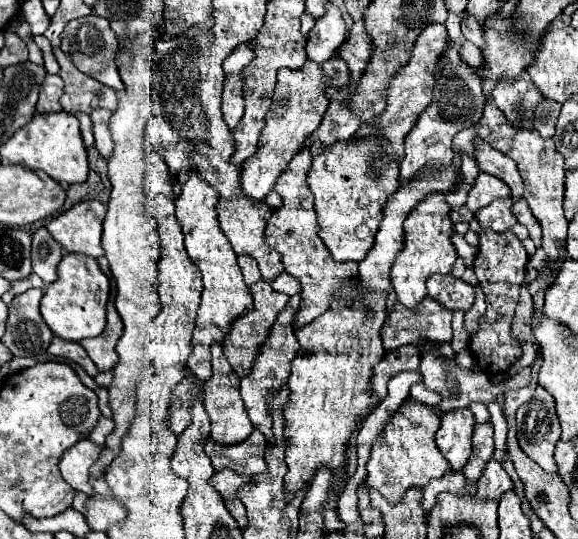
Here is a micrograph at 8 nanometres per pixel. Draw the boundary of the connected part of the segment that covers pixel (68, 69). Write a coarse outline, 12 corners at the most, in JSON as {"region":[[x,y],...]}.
{"region":[[53,49],[65,83],[63,111],[117,109],[117,91],[75,69]]}

